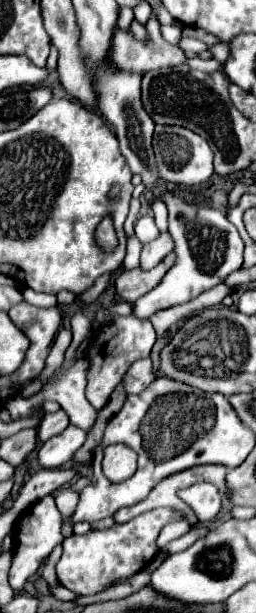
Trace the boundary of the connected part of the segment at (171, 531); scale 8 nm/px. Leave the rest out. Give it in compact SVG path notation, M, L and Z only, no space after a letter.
M182 520L182 522L174 522L174 524L168 524L168 526L160 532L160 536L158 536L158 552L162 552L164 546L166 546L168 542L172 542L174 538L184 536L188 530L190 530L190 524L188 524L186 520Z

